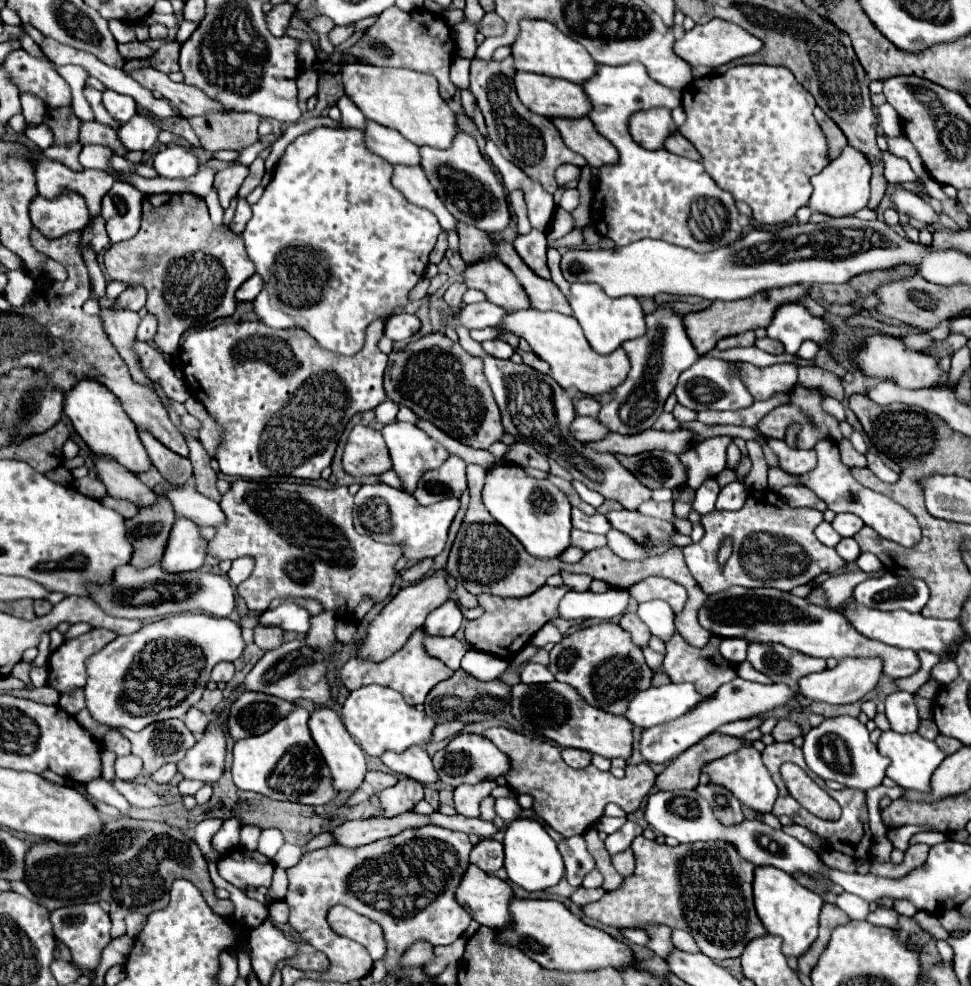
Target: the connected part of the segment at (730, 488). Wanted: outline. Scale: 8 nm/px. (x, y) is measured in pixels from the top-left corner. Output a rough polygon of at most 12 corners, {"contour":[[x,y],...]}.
{"contour":[[741,482],[719,492],[717,510],[741,510],[749,490]]}

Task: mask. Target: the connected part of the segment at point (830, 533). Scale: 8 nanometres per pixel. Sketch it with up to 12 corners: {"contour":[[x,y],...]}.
{"contour":[[829,522],[819,524],[815,530],[825,546],[835,548],[841,536]]}

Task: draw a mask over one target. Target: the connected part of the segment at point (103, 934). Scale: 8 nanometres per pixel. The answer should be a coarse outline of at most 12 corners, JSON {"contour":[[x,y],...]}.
{"contour":[[99,904],[53,910],[55,936],[83,970],[111,942]]}

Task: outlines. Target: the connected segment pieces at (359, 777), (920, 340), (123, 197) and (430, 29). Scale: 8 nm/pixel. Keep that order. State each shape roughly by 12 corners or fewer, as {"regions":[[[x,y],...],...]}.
{"regions":[[[331,708],[311,714],[311,738],[337,792],[365,780],[365,754]],[[928,334],[907,335],[906,346],[926,350],[933,341]],[[115,182],[103,198],[111,242],[133,238],[141,226],[143,194]],[[387,8],[351,54],[371,66],[435,74],[457,92],[457,48],[441,16]]]}

